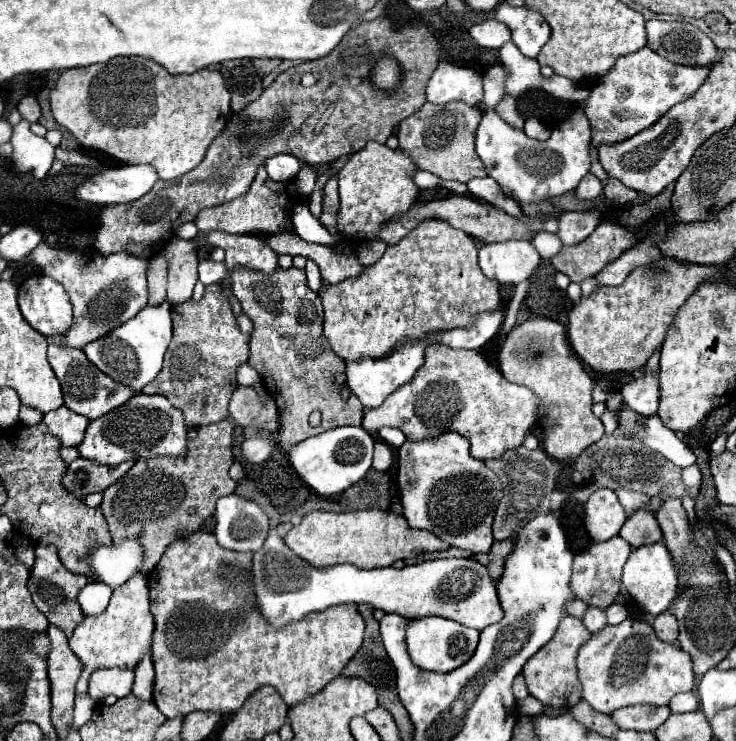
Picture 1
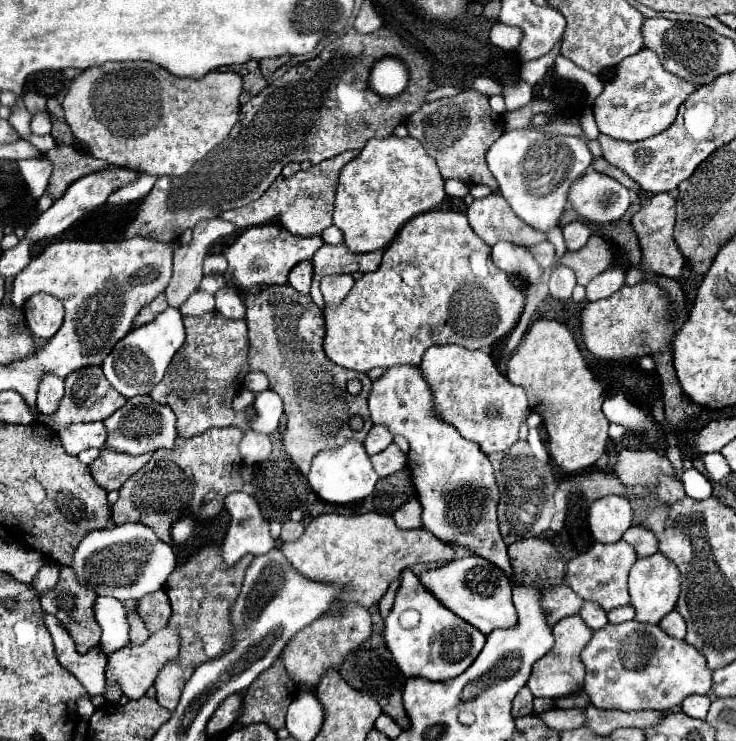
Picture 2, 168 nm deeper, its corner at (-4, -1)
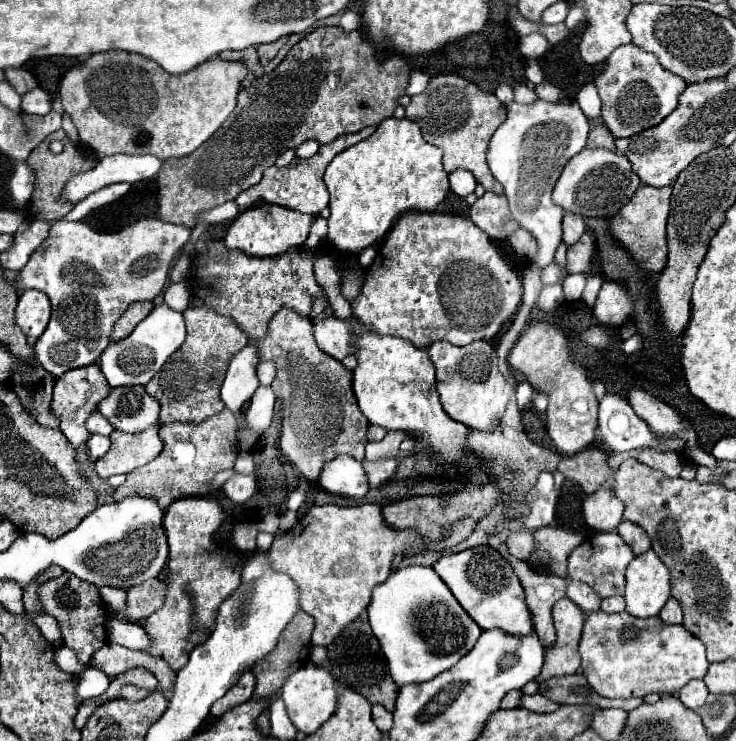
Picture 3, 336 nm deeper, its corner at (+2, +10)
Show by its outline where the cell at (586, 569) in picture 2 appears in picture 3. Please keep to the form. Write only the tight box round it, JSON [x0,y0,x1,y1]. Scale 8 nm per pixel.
[568,530,634,598]

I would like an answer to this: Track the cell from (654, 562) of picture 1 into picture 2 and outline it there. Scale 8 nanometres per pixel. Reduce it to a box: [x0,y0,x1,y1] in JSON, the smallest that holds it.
[628,553,680,623]

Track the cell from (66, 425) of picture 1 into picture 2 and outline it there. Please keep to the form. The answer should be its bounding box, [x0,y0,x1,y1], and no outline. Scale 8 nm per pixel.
[58,423,106,455]

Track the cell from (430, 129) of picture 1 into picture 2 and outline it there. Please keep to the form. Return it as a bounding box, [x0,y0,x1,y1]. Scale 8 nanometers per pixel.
[406,91,504,191]

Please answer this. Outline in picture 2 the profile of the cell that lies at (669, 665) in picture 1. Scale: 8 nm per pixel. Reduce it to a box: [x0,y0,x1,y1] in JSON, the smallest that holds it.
[582,619,712,711]

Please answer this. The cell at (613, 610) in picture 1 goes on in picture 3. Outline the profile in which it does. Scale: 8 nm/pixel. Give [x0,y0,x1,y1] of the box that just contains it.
[600,596,624,614]

